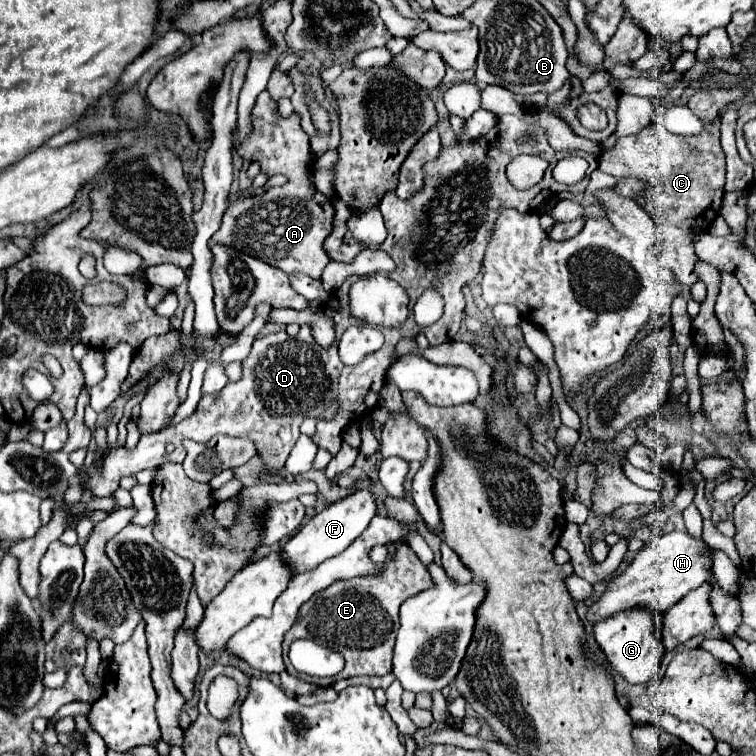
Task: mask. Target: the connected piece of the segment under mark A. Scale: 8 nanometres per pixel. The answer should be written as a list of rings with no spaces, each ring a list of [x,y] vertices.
[[[261,93],[251,111],[253,129],[241,139],[237,129],[233,129],[231,141],[241,159],[259,163],[261,173],[267,177],[285,175],[287,183],[281,187],[271,187],[261,195],[229,205],[221,229],[211,237],[209,247],[225,245],[255,259],[261,259],[285,273],[301,271],[309,277],[319,279],[325,265],[331,261],[323,249],[323,241],[333,229],[333,203],[329,197],[321,195],[313,185],[313,151],[307,133],[301,129],[299,115],[293,113],[283,117],[277,111],[277,103],[269,93]]]

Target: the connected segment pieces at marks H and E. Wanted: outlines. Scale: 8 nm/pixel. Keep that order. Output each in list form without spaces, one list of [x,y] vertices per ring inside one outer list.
[[[673,531],[663,537],[653,539],[647,547],[643,547],[633,563],[611,579],[601,599],[593,603],[587,613],[587,619],[597,623],[607,615],[613,615],[625,607],[649,607],[655,611],[669,611],[679,599],[683,599],[689,591],[703,585],[713,569],[713,549],[705,543],[703,537],[693,537],[687,531]]]
[[[403,549],[403,553],[399,553],[399,557],[395,557],[395,561],[391,561],[391,565],[387,565],[387,569],[383,569],[383,573],[379,577],[355,577],[351,581],[339,581],[335,585],[331,585],[327,591],[317,593],[317,597],[311,597],[311,601],[307,601],[301,609],[299,609],[299,617],[295,621],[295,625],[287,631],[285,641],[283,641],[283,659],[285,659],[285,667],[287,673],[291,673],[291,663],[289,663],[289,645],[295,639],[311,639],[323,647],[329,647],[337,653],[341,653],[345,657],[345,667],[341,673],[335,675],[335,679],[347,679],[347,677],[357,677],[357,675],[385,675],[391,671],[391,659],[393,659],[393,647],[395,647],[395,637],[399,631],[399,607],[405,599],[409,599],[411,595],[417,595],[425,589],[429,589],[433,585],[429,571],[419,565],[419,559],[415,557],[415,553],[411,553],[411,549]]]

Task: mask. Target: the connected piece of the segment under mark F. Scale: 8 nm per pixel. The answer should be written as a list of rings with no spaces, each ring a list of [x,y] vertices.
[[[367,487],[355,489],[351,495],[335,501],[333,505],[329,505],[327,509],[317,513],[281,549],[283,557],[289,559],[289,565],[293,565],[291,567],[293,575],[301,573],[301,571],[307,571],[307,569],[313,569],[315,565],[319,565],[327,557],[335,557],[337,553],[345,551],[363,533],[363,529],[369,525],[369,521],[375,515],[377,515],[377,497]]]

